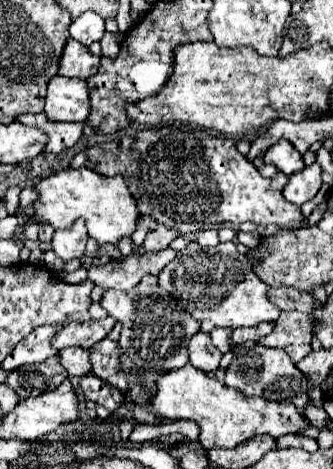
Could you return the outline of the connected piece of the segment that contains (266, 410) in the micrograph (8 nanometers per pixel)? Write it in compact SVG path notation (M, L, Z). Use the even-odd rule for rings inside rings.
M191 364L177 370L169 370L167 374L159 376L149 406L167 422L175 422L181 418L195 420L203 432L205 450L235 448L237 444L257 434L269 434L273 438L279 438L283 434L299 432L307 426L305 418L293 404L281 404L263 398L247 398L245 394L239 394L239 390L231 390L229 386L193 368Z

